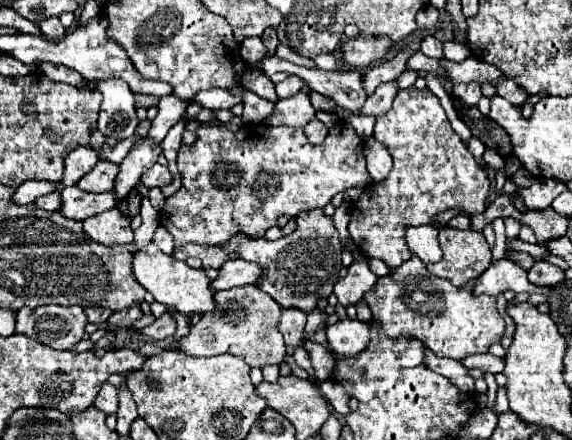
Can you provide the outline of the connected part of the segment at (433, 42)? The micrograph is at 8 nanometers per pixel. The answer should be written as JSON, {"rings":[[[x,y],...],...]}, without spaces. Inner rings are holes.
{"rings":[[[426,36],[420,44],[420,50],[430,58],[440,58],[442,56],[442,42],[434,36]]]}

